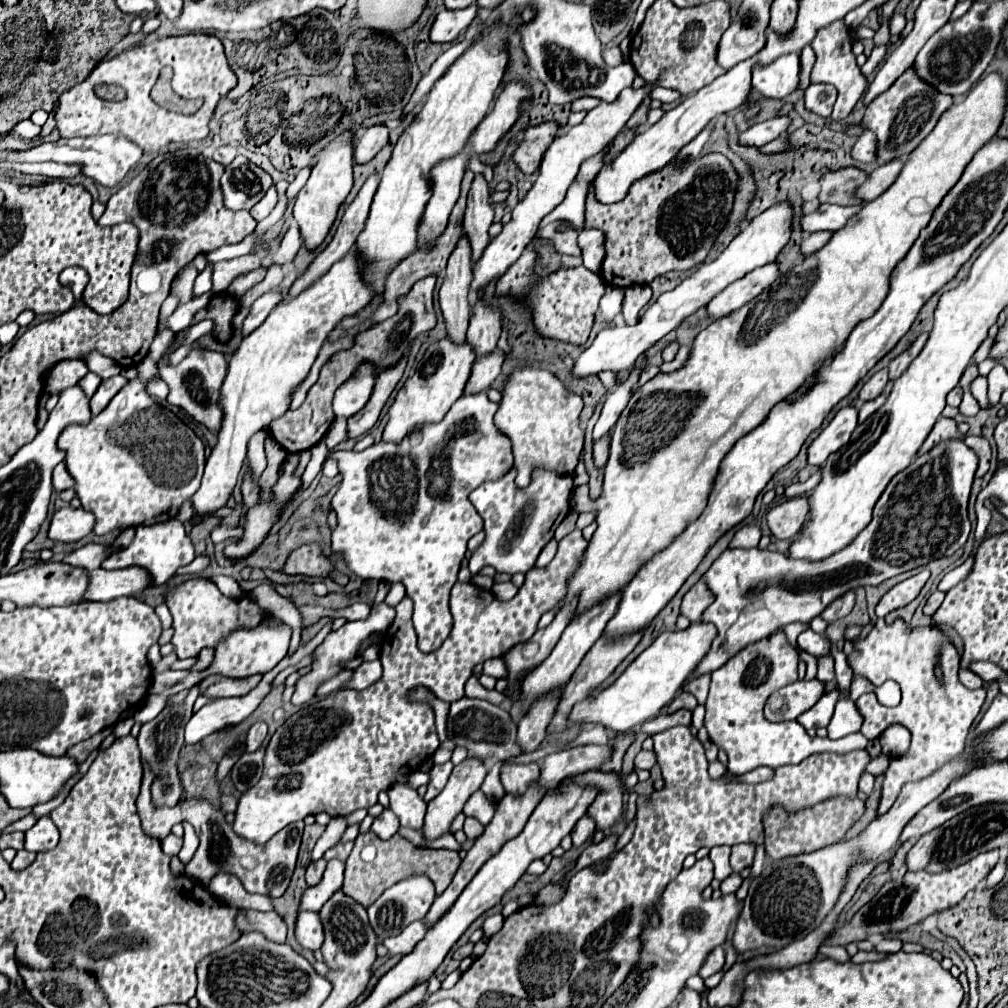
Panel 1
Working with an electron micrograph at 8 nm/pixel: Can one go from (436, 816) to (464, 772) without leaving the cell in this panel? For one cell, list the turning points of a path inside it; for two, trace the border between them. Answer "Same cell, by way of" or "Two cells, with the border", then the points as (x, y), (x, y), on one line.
Same cell, by way of (450, 798)

